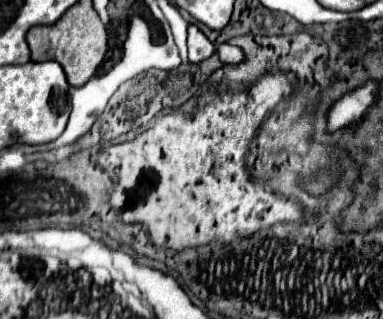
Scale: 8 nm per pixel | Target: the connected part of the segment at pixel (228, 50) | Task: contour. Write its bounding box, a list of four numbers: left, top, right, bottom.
[217,43,245,65]

